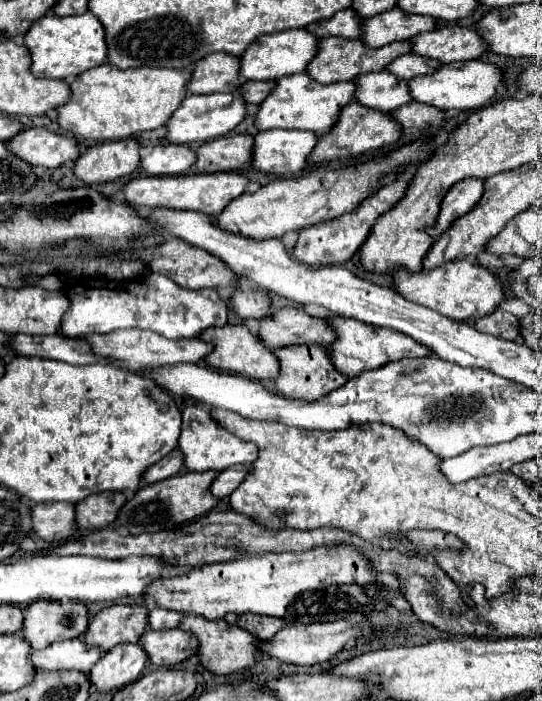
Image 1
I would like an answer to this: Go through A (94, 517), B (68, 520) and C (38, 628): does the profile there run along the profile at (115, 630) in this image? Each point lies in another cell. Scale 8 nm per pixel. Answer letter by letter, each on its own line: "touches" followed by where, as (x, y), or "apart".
A: apart
B: apart
C: touches (86, 627)

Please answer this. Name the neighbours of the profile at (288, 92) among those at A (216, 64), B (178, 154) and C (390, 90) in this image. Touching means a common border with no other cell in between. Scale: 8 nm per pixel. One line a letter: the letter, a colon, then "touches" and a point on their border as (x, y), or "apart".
A: apart
B: apart
C: touches (355, 90)

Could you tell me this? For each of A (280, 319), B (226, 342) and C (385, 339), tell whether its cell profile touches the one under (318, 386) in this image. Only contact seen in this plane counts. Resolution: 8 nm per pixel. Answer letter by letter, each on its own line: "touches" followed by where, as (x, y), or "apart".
A: touches (301, 344)
B: touches (279, 363)
C: touches (335, 364)

